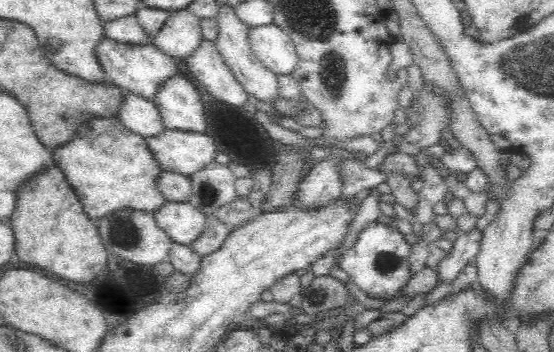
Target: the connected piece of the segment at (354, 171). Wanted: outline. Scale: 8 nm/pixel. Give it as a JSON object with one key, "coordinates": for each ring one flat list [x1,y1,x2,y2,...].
{"coordinates":[[361,160,347,161,342,166,342,196,355,196,361,190,376,188,386,182,386,173,379,169,368,169]]}

